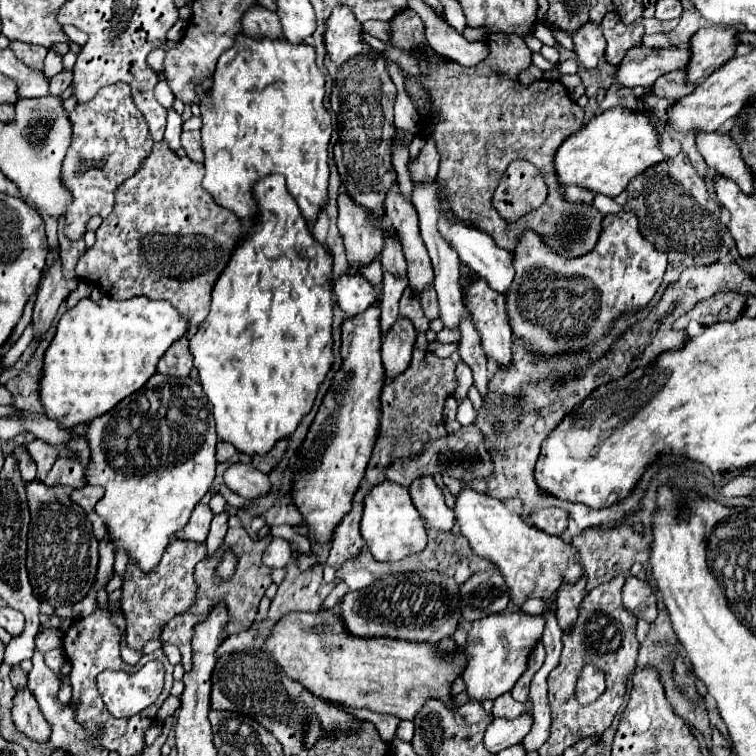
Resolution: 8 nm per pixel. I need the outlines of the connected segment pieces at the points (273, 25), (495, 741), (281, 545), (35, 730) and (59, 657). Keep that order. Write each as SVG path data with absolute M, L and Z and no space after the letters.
M262 5L250 7L244 13L242 25L244 25L244 35L248 35L250 39L266 39L266 37L268 39L284 39L278 15L268 11Z
M522 713L516 719L494 719L484 735L484 745L490 753L500 753L506 747L520 743L532 727L532 715Z
M272 539L262 555L262 563L266 567L286 567L290 559L292 559L292 551L286 539Z
M28 689L18 691L14 695L12 719L16 729L22 731L28 739L38 743L48 743L48 735L52 735L52 729L48 727L44 715L40 715L40 709L36 707L36 699Z
M62 646L57 647L53 650L48 651L44 655L45 663L52 669L58 680L61 682L61 664L65 661L65 651Z

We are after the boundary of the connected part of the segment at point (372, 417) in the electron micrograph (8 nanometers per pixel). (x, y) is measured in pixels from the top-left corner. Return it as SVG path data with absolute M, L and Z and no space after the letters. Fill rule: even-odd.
M378 301L368 311L348 317L342 323L342 367L334 375L316 419L298 451L298 471L294 475L292 499L300 509L310 535L318 543L332 539L336 523L352 509L352 497L364 477L380 425L380 391L386 377L392 379L408 369L416 341L416 329L410 319L398 317L382 341ZM382 345L382 361L380 361Z

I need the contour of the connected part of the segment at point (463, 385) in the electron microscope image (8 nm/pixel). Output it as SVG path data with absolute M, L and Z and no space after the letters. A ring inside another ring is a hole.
M460 361L458 367L456 367L456 379L458 379L458 389L456 389L454 397L456 397L456 399L464 399L464 397L468 395L470 385L474 383L474 381L472 381L472 369L470 369L464 361Z

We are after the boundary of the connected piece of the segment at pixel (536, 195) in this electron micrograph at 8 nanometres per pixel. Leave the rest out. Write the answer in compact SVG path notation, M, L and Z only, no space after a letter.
M512 161L506 169L500 185L494 191L492 207L508 223L524 217L528 211L536 211L546 199L546 183L528 161Z

